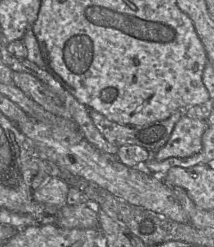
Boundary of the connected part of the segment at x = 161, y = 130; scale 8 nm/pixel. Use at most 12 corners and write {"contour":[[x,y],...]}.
{"contour":[[90,110],[110,144],[156,153],[185,111],[144,125],[123,125]]}

